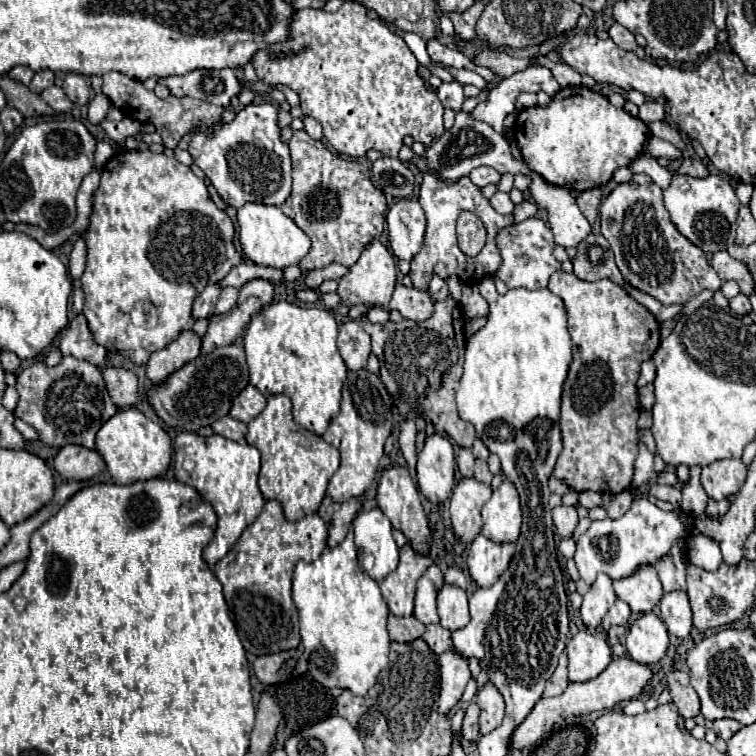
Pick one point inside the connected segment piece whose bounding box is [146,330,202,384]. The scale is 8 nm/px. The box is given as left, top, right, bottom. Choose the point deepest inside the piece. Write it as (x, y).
(186, 347)

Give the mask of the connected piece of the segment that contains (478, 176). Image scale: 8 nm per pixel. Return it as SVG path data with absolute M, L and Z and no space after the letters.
M480 166L480 168L474 168L474 170L470 172L470 180L472 180L478 188L484 188L486 184L498 184L500 174L498 174L494 168Z

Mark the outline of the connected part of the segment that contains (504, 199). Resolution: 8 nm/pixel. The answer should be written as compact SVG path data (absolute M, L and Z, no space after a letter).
M498 192L498 194L490 200L490 204L492 204L494 210L500 212L500 214L510 214L512 208L514 208L514 204L512 204L510 198L508 198L508 194L502 194L502 192Z

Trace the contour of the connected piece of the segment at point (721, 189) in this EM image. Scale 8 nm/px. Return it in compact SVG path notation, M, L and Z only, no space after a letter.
M674 174L670 186L664 190L664 204L676 228L706 254L726 250L734 244L740 202L730 182L722 176L708 174L706 178L692 178L684 174Z

